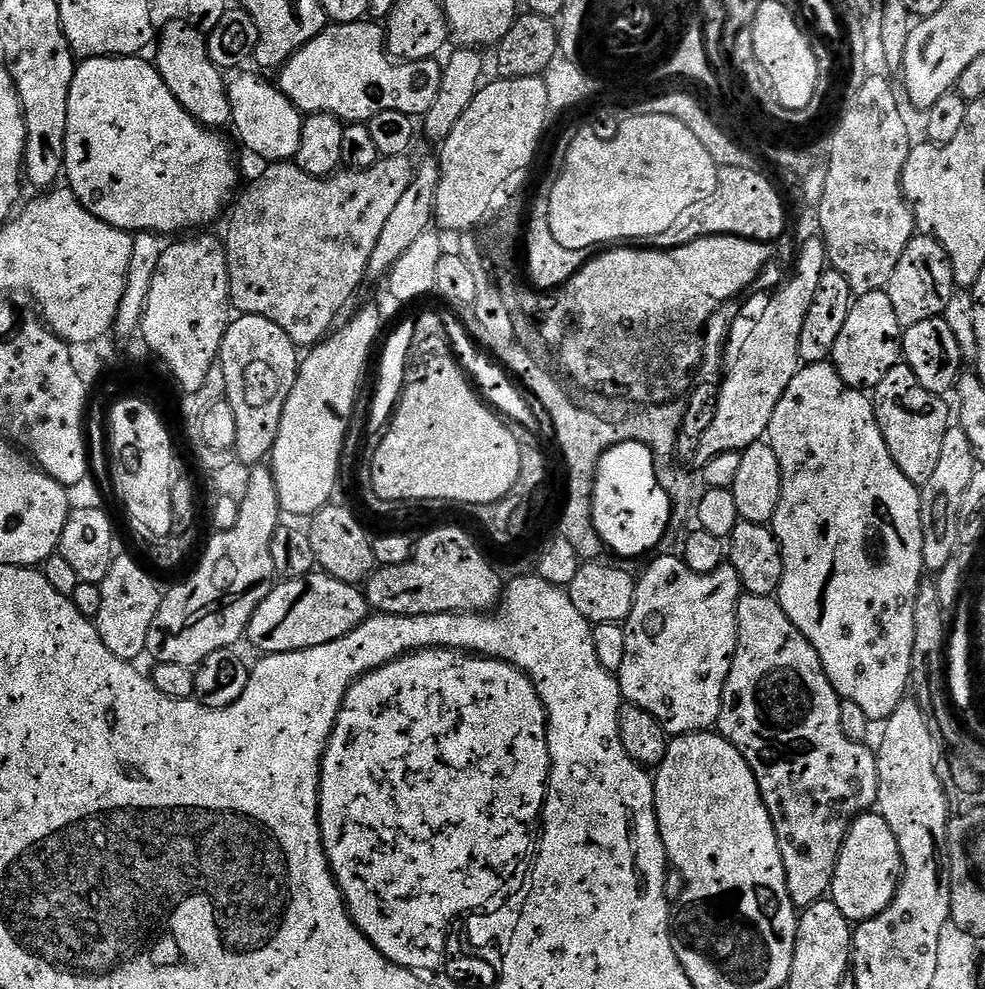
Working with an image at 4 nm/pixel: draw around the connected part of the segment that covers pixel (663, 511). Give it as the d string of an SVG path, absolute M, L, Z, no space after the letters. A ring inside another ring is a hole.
M632 441L616 444L599 460L592 517L599 537L610 552L640 556L650 551L668 528L670 504L672 498L662 487L658 462L648 446Z

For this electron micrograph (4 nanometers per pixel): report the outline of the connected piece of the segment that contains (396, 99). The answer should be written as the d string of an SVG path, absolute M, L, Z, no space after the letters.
M367 19L355 20L352 24L332 22L279 69L278 87L304 114L332 112L345 122L367 122L374 114L398 110L413 118L423 118L430 106L434 106L434 98L438 98L438 86L442 86L444 69L436 63L432 58L397 62L386 47L386 32L379 23Z

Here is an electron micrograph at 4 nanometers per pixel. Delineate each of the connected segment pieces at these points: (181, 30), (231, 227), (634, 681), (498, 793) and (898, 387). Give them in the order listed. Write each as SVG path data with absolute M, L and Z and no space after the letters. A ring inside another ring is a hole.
M187 19L170 21L158 36L156 68L178 102L205 127L222 128L231 123L227 83L208 53L205 33Z
M386 156L370 165L368 168L352 168L351 170L337 170L330 176L311 176L306 170L299 168L295 162L272 162L261 174L260 180L256 180L244 193L239 193L234 207L231 209L232 221L228 224L228 236L226 235L226 247L228 250L228 281L232 290L232 306L237 313L245 316L265 316L273 320L301 349L308 350L320 343L329 335L332 323L336 315L348 304L348 299L360 288L360 283L365 283L368 275L368 263L370 254L374 254L374 246L378 246L378 237L382 235L382 229L386 227L390 214L398 207L398 201L402 194L406 194L406 186L410 186L414 164L408 156Z
M679 555L676 556L660 556L644 573L639 573L634 606L623 625L626 634L626 658L618 673L621 697L627 703L636 704L642 710L648 711L661 724L667 735L672 738L686 736L689 732L707 732L717 727L726 678L730 674L732 656L736 653L736 607L742 595L740 579L731 566L721 566L713 572L695 572Z
M423 648L423 649L422 649L422 650L421 650L421 651L420 651L420 652L410 652L410 653L408 653L408 655L407 655L407 656L399 656L399 657L398 657L398 659L396 659L396 660L391 660L391 662L390 662L390 663L388 663L388 664L383 664L383 666L382 666L382 667L381 667L381 668L375 668L375 670L374 670L374 671L372 671L372 672L367 672L367 674L366 674L366 675L365 675L365 676L362 676L362 677L360 677L360 679L359 679L359 680L357 680L357 681L356 681L356 683L355 683L355 684L353 684L353 685L352 685L352 687L351 687L351 688L349 688L349 689L348 689L348 693L346 693L346 694L345 694L345 696L344 696L344 707L343 707L343 708L341 708L341 709L340 709L340 716L339 716L339 717L338 717L338 718L337 718L337 720L336 720L336 728L335 728L335 730L334 730L334 731L332 731L332 737L330 737L330 738L329 738L329 739L328 739L328 746L327 746L327 748L325 748L325 749L324 749L324 760L323 760L323 762L322 762L322 763L320 763L320 837L322 837L322 838L323 838L323 840L324 840L324 853L325 853L325 854L326 854L326 855L327 855L327 856L328 856L328 864L329 864L329 865L330 865L330 866L331 866L331 867L332 867L332 875L333 875L333 876L335 876L335 877L336 877L336 885L338 885L338 887L340 887L340 893L342 893L342 894L343 894L343 896L344 896L344 903L345 903L345 904L347 904L347 906L348 906L348 915L349 915L349 916L351 916L351 918L352 918L352 920L353 920L353 921L354 921L354 922L355 922L355 924L356 924L356 925L358 925L358 927L360 927L360 933L361 933L361 934L363 934L363 935L364 935L364 937L366 937L366 938L367 938L367 939L368 939L368 941L370 941L370 943L371 943L371 944L373 944L373 946L375 946L375 948L376 948L376 949L377 949L377 950L378 950L378 951L380 951L380 952L381 952L381 953L382 953L382 954L383 954L383 956L384 956L384 957L385 957L385 958L386 958L386 959L388 959L388 960L389 960L389 961L390 961L390 962L394 962L394 963L395 963L395 964L397 964L397 965L398 965L398 966L402 966L402 967L403 967L403 968L406 968L406 967L408 967L408 966L409 966L409 965L410 965L410 964L412 964L412 968L433 968L433 970L434 970L434 969L436 969L436 964L440 964L440 892L444 892L444 888L452 888L452 892L460 892L460 888L500 888L500 884L504 884L504 880L508 880L508 876L512 876L512 872L516 872L516 868L520 868L520 860L524 860L524 852L528 852L528 830L529 830L529 829L530 829L530 828L531 828L531 827L534 827L534 826L536 826L536 825L537 825L537 824L538 824L538 821L539 821L539 820L540 820L540 819L541 819L541 816L542 816L542 813L543 813L543 810L544 810L544 800L545 800L545 799L546 799L546 798L547 798L547 796L548 796L548 770L549 770L549 768L551 768L551 767L552 767L552 759L551 759L551 758L550 758L550 754L549 754L549 753L548 753L548 712L547 712L547 710L546 710L546 709L545 709L545 708L544 708L544 704L543 704L543 703L542 703L542 702L541 702L541 701L540 701L540 696L539 696L539 695L538 695L538 693L537 693L537 692L536 692L536 688L535 688L535 686L533 686L533 685L532 685L532 680L531 680L531 678L529 678L529 677L528 677L528 675L527 675L527 674L525 674L525 673L523 673L523 672L521 672L521 671L520 671L520 669L518 669L518 668L516 668L516 667L515 667L515 666L513 666L513 664L511 664L511 663L509 663L509 662L507 662L507 661L506 661L506 660L503 660L503 659L501 659L501 658L495 658L495 660L491 660L491 658L490 658L490 657L488 657L488 656L484 656L484 655L485 655L485 654L473 654L473 653L470 653L470 652L466 652L466 651L463 651L463 650L457 650L457 649L455 649L455 648Z
M905 362L893 366L890 374L886 374L886 378L882 378L880 385L874 389L876 421L882 430L882 438L886 438L886 446L900 473L917 486L930 482L938 467L942 438L946 438L950 427L948 408L944 402L922 386L914 370Z

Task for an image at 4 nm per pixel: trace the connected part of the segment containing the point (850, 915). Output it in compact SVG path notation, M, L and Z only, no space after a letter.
M879 814L857 816L848 829L848 837L844 839L840 851L830 899L849 922L869 920L890 906L903 870L898 842L888 823Z

